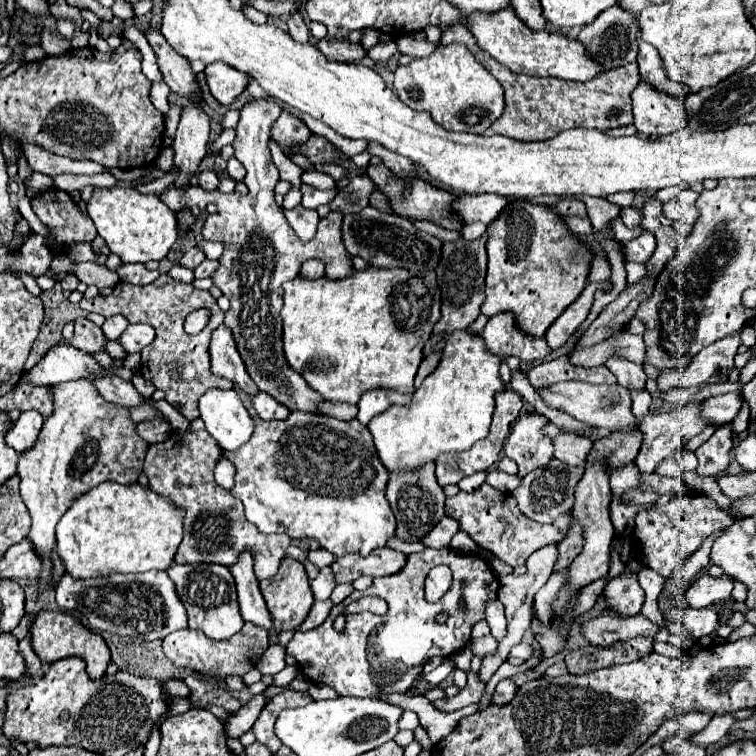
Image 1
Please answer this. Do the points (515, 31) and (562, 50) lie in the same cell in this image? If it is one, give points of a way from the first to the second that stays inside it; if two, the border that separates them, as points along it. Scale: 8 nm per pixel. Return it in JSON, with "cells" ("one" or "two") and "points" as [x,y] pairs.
{"cells":"one","points":[[562,47]]}

